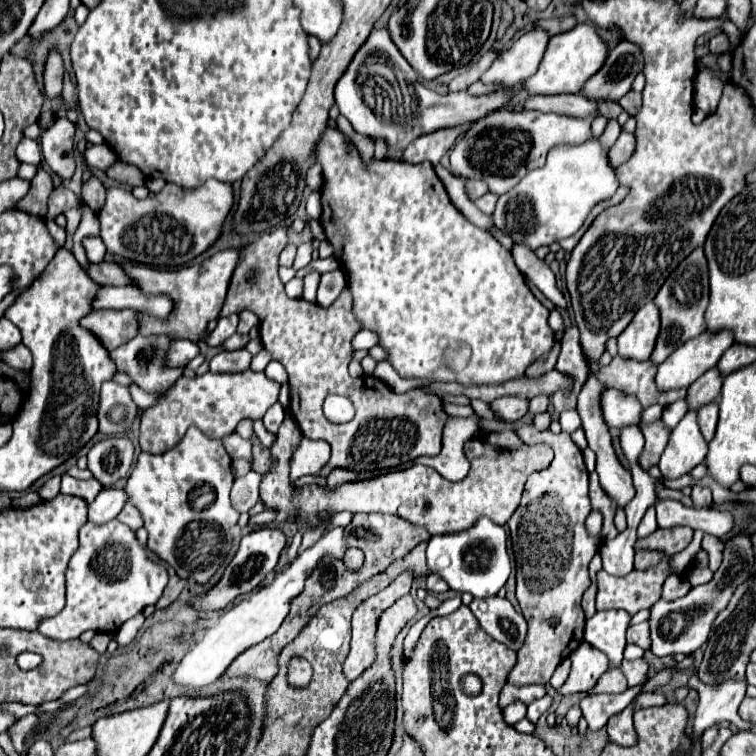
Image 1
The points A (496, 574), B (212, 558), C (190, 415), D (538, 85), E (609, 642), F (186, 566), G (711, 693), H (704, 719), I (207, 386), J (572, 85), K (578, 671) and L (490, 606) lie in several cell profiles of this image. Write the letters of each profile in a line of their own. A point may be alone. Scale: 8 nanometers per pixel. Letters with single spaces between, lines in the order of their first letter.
A
B F
C I
D J
E
G H
K
L

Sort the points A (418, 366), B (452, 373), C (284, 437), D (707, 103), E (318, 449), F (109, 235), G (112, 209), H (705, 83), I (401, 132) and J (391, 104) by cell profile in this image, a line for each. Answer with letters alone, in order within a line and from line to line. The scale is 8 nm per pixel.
A B
C
D H
E
F G
I J

